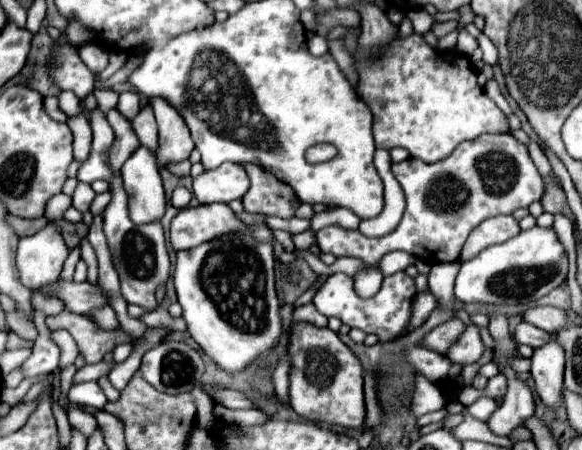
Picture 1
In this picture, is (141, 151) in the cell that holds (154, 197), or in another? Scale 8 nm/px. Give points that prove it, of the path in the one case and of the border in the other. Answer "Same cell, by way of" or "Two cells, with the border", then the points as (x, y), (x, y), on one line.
Same cell, by way of (148, 174)

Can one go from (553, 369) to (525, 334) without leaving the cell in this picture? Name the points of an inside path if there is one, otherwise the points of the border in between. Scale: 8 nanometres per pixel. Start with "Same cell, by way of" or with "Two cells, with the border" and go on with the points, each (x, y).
Two cells, with the border (534, 350), (537, 347), (544, 345), (544, 342), (548, 341), (548, 338), (550, 337), (550, 332)

